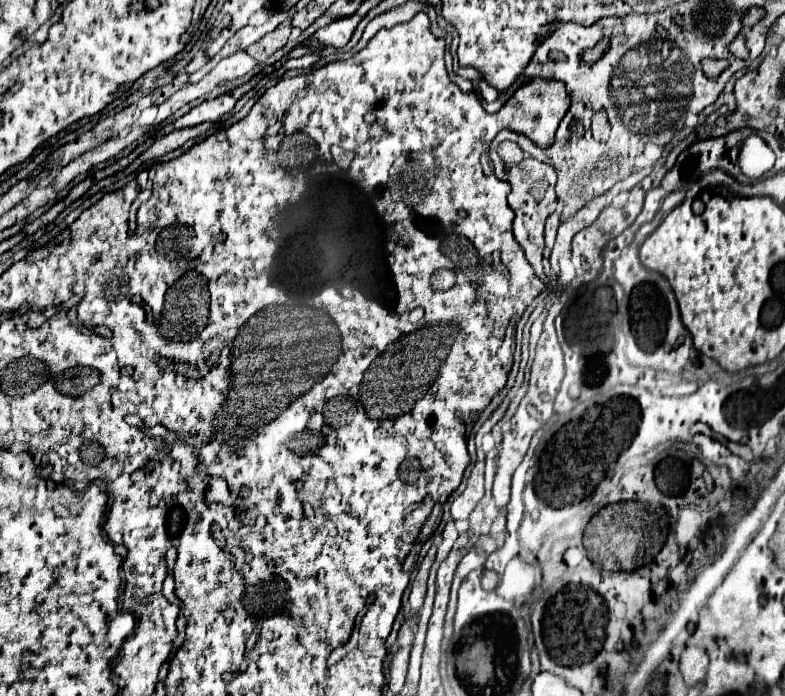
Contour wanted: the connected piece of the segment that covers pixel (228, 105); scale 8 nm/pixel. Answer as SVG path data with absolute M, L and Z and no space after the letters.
M227 92L215 100L205 100L201 102L199 106L191 108L187 114L189 114L189 124L197 126L197 124L203 124L203 122L215 122L219 120L223 114L231 112L235 102L237 102L237 94L239 92Z

